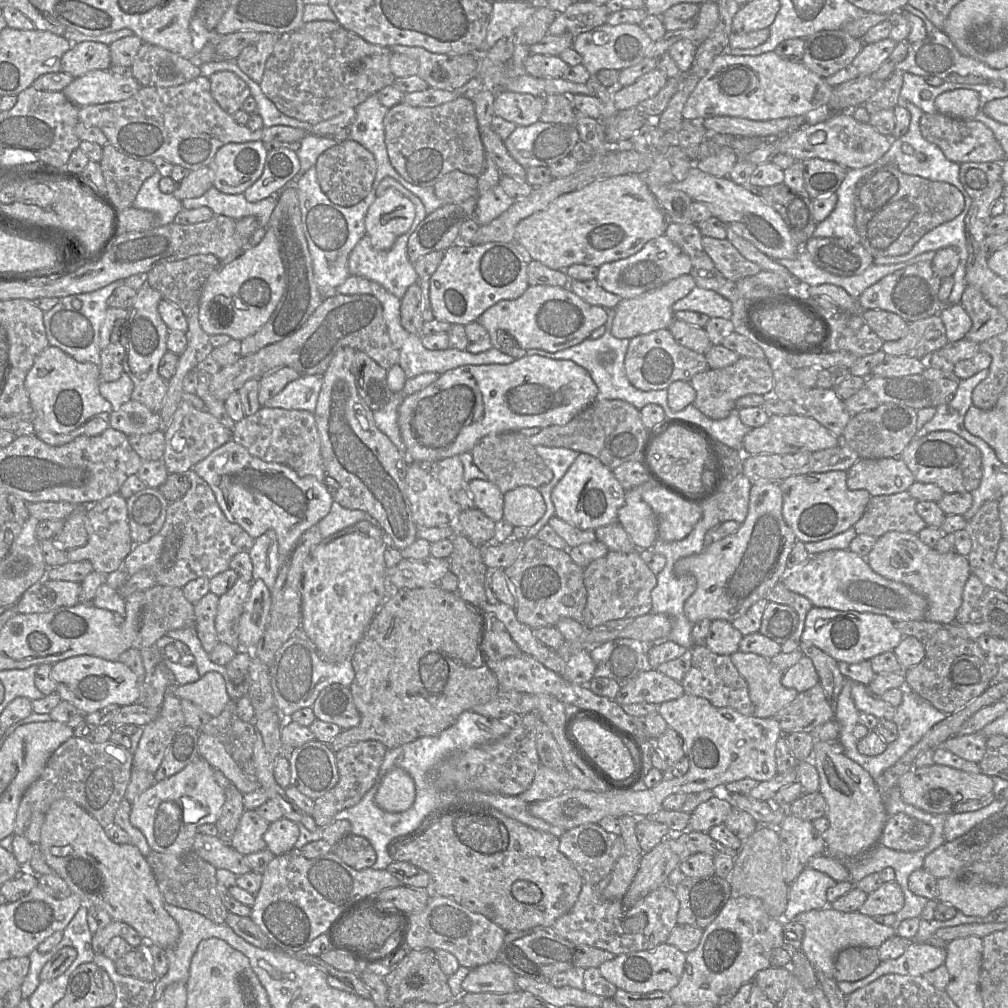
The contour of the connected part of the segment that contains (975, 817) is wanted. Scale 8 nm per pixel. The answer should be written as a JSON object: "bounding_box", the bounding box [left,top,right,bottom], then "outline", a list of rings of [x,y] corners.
{"bounding_box":[944,797,1006,842],"outline":[[[996,797],[988,806],[979,810],[964,813],[949,813],[944,825],[945,841],[951,842],[966,834],[973,827],[1002,810],[1006,804],[1006,800]]]}

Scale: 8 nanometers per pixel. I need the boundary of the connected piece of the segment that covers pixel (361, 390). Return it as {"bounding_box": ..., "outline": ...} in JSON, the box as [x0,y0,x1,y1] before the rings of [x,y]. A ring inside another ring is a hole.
{"bounding_box":[352,351,394,412],"outline":[[[357,351],[352,364],[359,396],[372,412],[384,408],[394,394],[387,384],[387,370],[367,354]]]}

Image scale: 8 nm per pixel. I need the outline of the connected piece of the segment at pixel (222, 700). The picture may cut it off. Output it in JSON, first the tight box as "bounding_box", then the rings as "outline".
{"bounding_box":[174,672,231,717],"outline":[[[208,672],[194,683],[176,684],[174,694],[197,705],[211,717],[220,715],[231,700],[225,680],[217,672]]]}

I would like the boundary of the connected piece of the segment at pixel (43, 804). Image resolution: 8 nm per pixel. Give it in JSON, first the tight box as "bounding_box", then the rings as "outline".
{"bounding_box":[14,736,133,845],"outline":[[[76,736],[69,738],[53,752],[40,777],[23,794],[17,810],[14,833],[39,845],[45,815],[59,799],[74,801],[104,829],[113,825],[115,813],[125,798],[130,782],[132,760],[133,754],[111,740],[93,743]]]}

